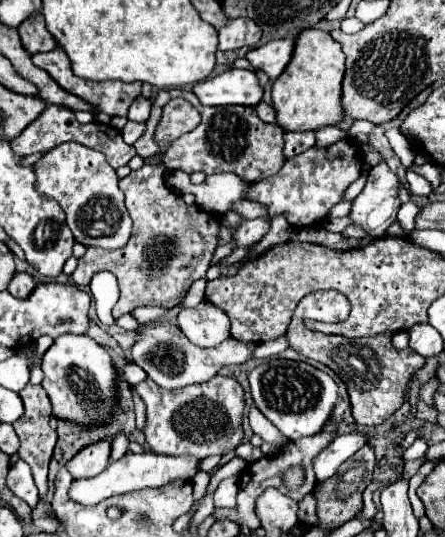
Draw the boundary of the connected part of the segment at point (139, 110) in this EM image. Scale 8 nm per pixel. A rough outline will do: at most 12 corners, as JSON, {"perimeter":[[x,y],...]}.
{"perimeter":[[139,97],[129,107],[127,119],[147,121],[151,101]]}

